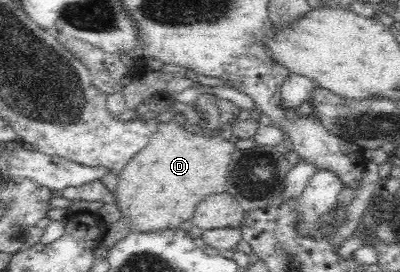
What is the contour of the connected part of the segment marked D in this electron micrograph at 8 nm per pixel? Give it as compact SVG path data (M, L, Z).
M172 120L159 124L157 130L144 146L119 172L118 187L113 195L120 209L122 218L126 218L132 226L132 232L152 232L169 228L178 228L192 218L196 207L208 195L227 192L227 171L232 152L235 150L234 140L228 140L224 134L197 135L184 130Z

